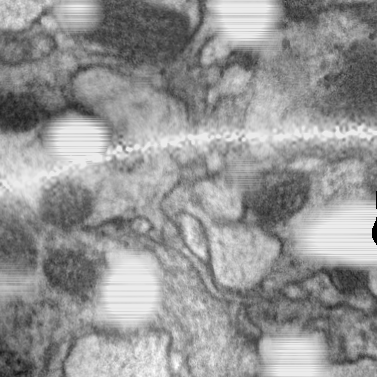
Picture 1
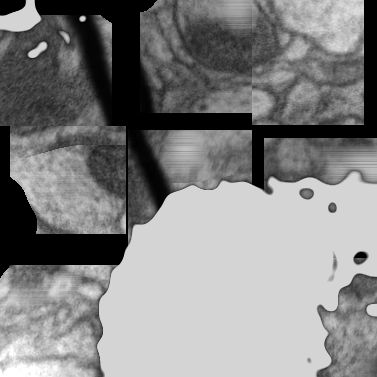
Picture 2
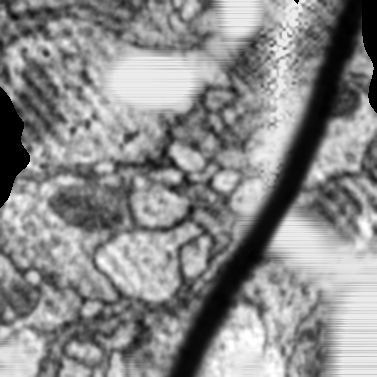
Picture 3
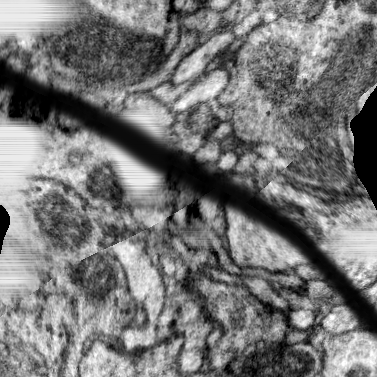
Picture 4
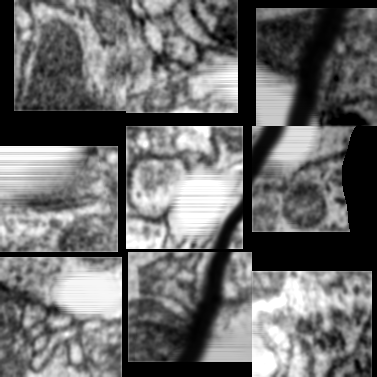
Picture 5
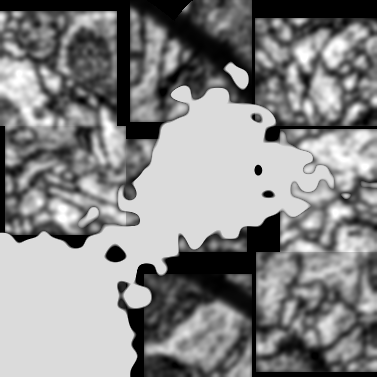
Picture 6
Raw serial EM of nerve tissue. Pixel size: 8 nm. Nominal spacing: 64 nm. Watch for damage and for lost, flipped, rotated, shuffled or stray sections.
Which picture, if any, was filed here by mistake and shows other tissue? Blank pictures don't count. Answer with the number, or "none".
6

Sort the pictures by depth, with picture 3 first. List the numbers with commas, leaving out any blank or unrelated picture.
3, 1, 4, 2, 5

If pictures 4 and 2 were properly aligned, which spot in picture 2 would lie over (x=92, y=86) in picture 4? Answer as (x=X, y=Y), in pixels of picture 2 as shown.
(x=242, y=68)

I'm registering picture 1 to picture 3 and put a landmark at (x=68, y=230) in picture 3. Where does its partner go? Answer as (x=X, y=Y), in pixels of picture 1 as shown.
(x=301, y=215)

